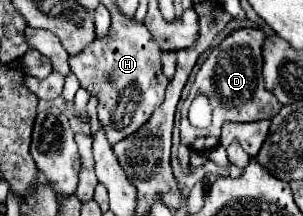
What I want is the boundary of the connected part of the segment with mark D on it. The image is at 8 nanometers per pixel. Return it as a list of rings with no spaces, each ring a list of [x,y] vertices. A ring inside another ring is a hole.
[[[239,28],[239,30],[233,30],[229,36],[225,36],[211,50],[207,60],[199,68],[199,72],[195,76],[195,82],[193,82],[193,88],[191,88],[187,100],[183,102],[183,108],[181,108],[181,142],[183,144],[189,144],[197,152],[205,152],[205,150],[211,150],[219,144],[221,124],[225,120],[257,122],[257,120],[271,120],[273,116],[277,116],[277,112],[281,110],[281,104],[273,96],[273,92],[269,92],[265,88],[263,78],[261,78],[261,66],[263,66],[261,42],[263,40],[265,40],[263,30],[259,30],[259,28]],[[199,92],[207,94],[211,98],[211,104],[213,104],[213,120],[203,130],[195,128],[187,122],[187,108]]]

